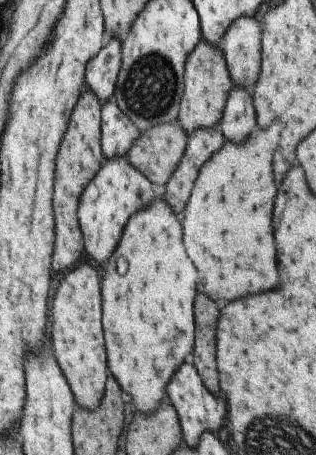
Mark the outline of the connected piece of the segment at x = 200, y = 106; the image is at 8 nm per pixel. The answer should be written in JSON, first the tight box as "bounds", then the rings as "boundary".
{"bounds":[177,38,233,134],"boundary":[[[201,38],[189,53],[184,64],[184,87],[177,118],[177,124],[183,132],[189,134],[198,128],[211,129],[217,127],[222,117],[225,99],[232,87],[233,84],[220,50],[208,45]]]}

